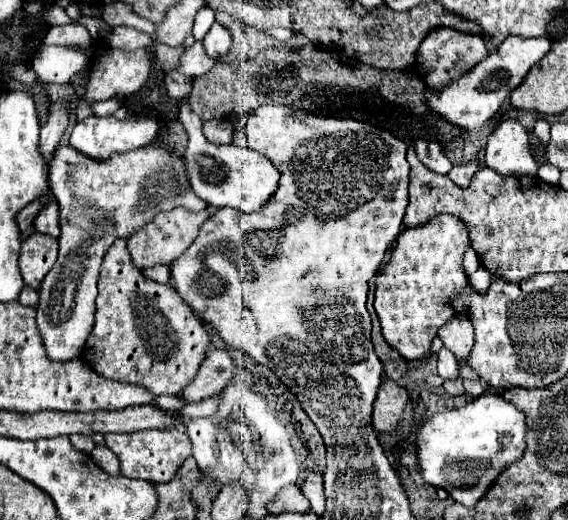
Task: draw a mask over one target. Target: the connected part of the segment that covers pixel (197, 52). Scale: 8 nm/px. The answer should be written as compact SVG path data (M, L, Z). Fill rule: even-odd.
M196 41L194 45L184 47L176 71L186 77L200 77L200 75L208 73L208 69L212 69L212 65L214 65L214 59L206 55L204 43Z

